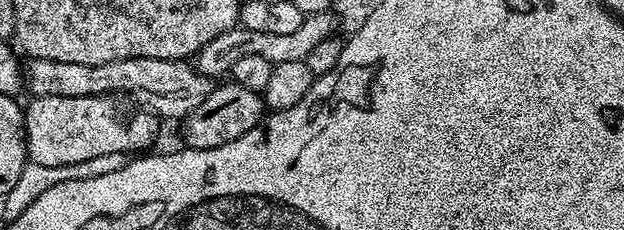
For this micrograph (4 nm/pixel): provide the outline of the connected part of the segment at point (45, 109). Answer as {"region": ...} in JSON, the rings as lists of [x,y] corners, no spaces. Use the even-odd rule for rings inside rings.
{"region":[[[110,95],[82,96],[81,98],[61,98],[60,96],[37,96],[26,105],[25,134],[27,135],[27,159],[41,166],[61,167],[73,163],[86,162],[103,154],[143,154],[159,136],[160,117],[146,110],[135,110],[128,120],[122,120],[115,109],[114,99]]]}

